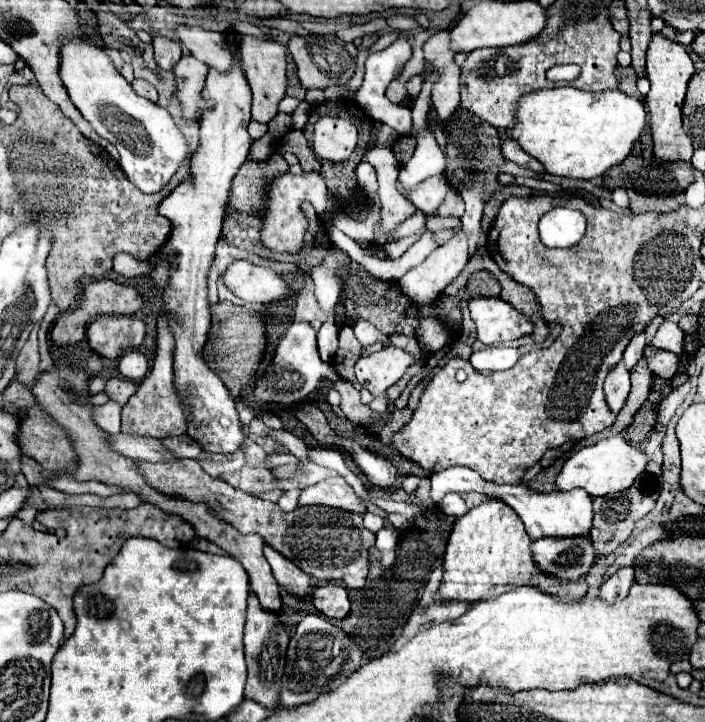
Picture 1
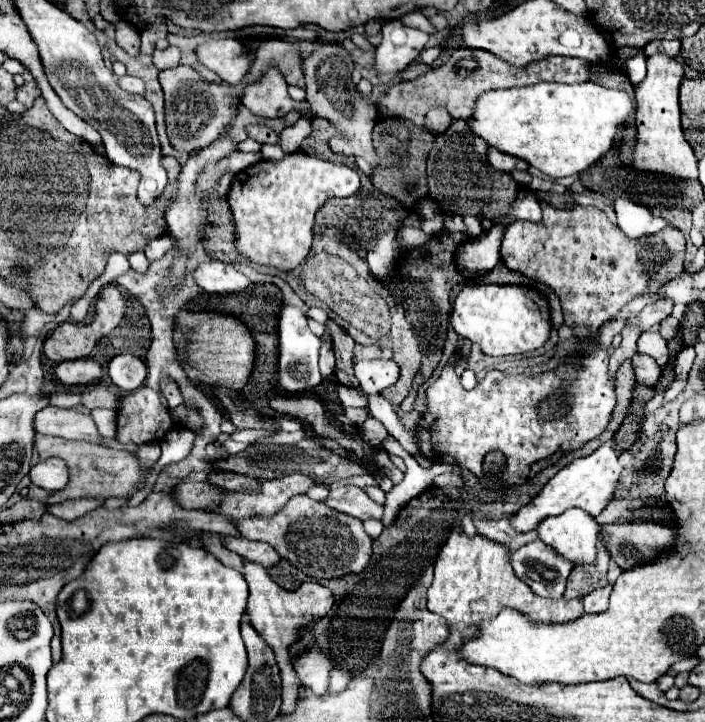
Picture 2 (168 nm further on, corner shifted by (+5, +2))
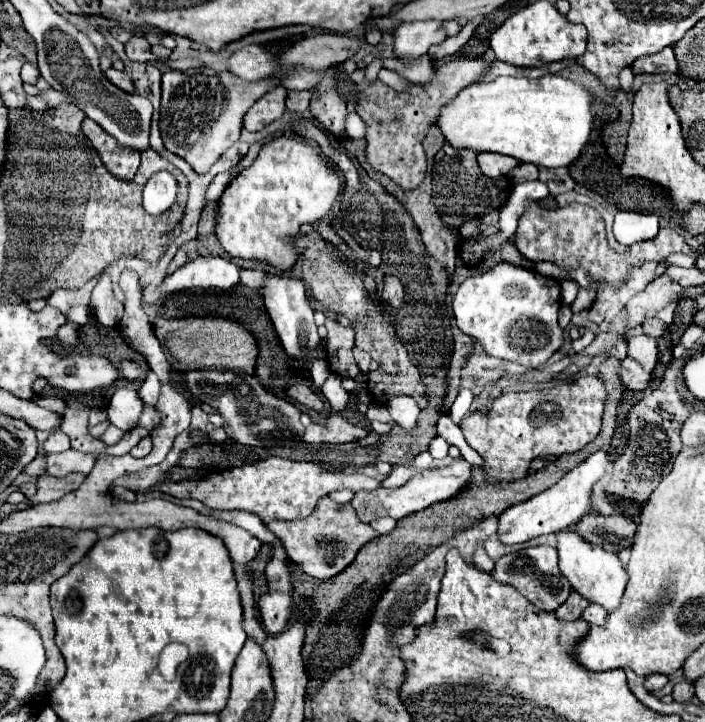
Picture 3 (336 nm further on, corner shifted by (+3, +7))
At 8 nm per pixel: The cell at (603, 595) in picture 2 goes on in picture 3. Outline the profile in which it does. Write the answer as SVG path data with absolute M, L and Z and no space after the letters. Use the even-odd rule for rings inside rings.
M589 604L589 606L583 610L581 616L583 616L589 624L599 624L599 626L603 626L607 612L605 612L605 608L603 608L601 604Z

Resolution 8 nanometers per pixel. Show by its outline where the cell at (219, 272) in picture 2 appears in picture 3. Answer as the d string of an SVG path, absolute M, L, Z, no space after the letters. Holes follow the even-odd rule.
M205 256L187 262L179 270L175 270L161 288L151 288L145 292L145 300L153 302L163 292L177 292L185 288L233 288L239 284L241 268L231 260L219 256Z

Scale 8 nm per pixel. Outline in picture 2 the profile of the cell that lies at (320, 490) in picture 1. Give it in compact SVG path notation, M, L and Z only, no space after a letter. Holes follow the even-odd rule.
M345 485L345 487L333 487L329 499L325 501L329 507L347 513L351 517L357 517L361 521L365 519L383 519L383 505L375 503L371 497L365 495L363 489Z

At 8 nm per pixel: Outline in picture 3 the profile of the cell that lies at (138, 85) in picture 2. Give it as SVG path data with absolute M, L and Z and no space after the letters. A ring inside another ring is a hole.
M109 68L109 70L105 72L105 76L107 76L115 86L119 86L121 90L125 90L125 92L135 92L135 84L133 84L133 80L131 80L125 72L117 72L115 68Z

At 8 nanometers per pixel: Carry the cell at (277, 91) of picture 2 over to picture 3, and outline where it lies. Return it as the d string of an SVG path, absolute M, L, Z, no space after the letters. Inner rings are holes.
M277 86L275 90L267 92L263 98L259 98L247 112L243 120L243 128L249 132L263 130L267 124L275 122L285 112L285 96L287 90L283 86Z

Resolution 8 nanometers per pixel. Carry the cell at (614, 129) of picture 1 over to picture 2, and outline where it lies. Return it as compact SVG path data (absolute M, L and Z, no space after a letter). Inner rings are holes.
M541 81L479 95L469 127L487 145L559 179L577 175L599 161L611 149L617 129L633 111L635 101L619 89L605 89L591 81L575 85Z

